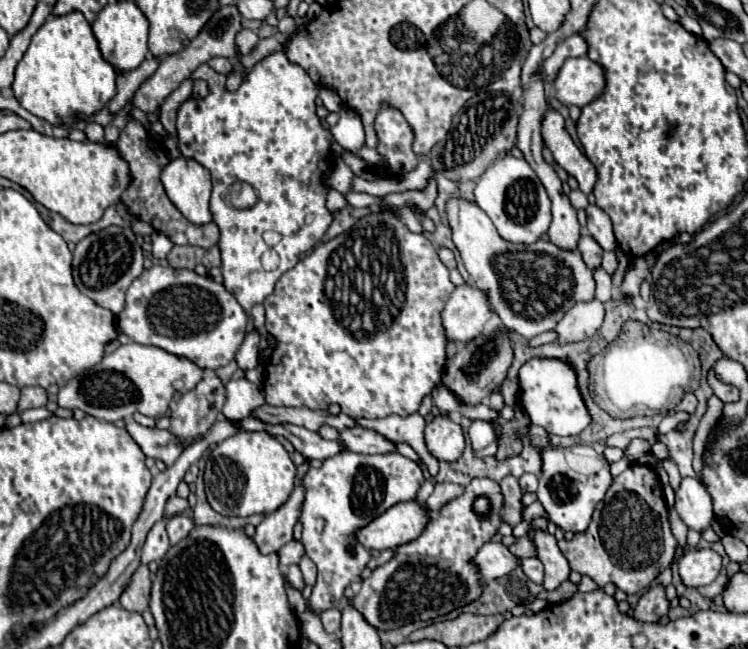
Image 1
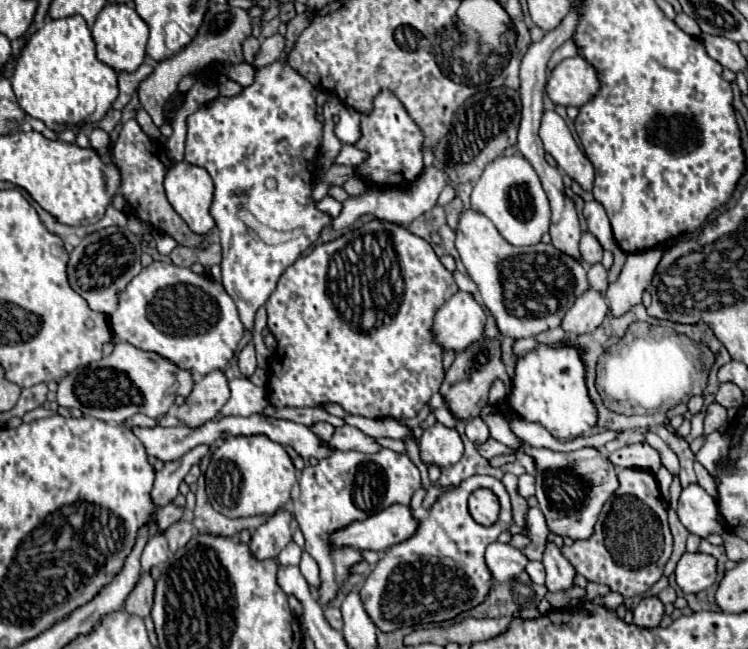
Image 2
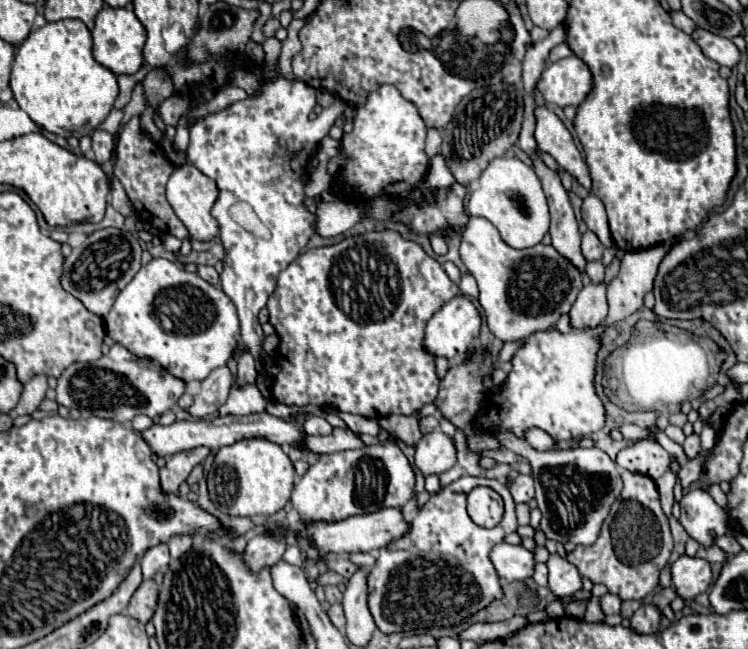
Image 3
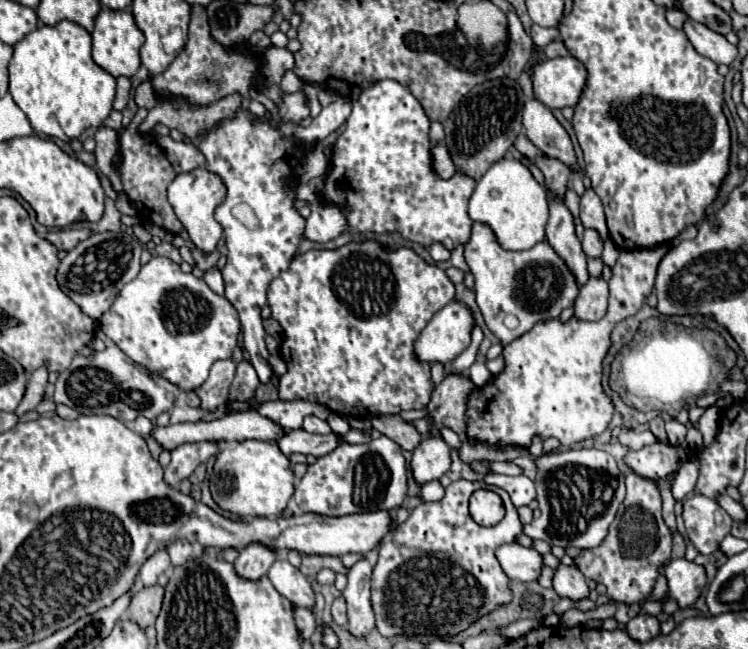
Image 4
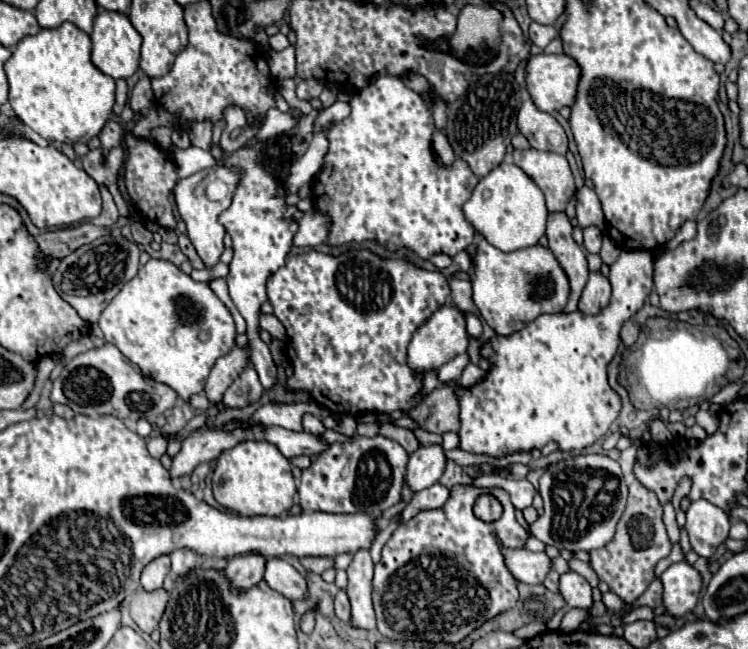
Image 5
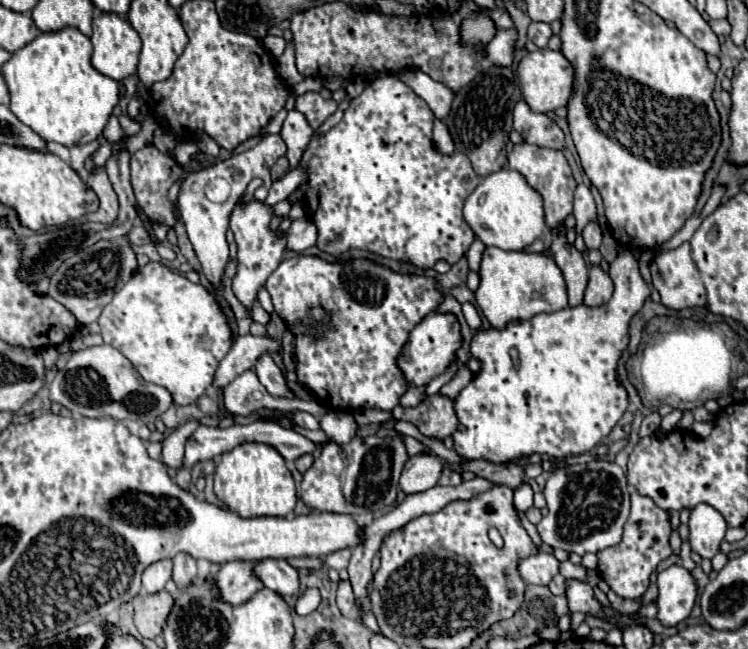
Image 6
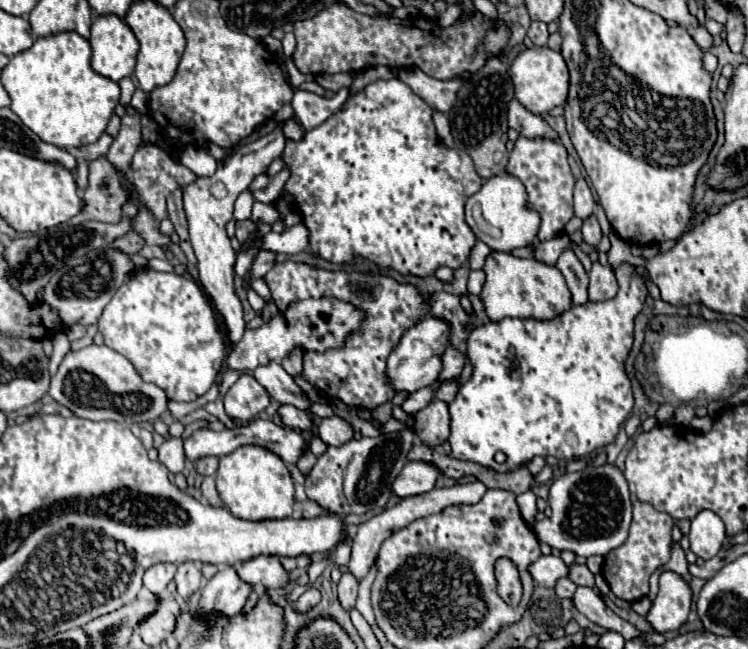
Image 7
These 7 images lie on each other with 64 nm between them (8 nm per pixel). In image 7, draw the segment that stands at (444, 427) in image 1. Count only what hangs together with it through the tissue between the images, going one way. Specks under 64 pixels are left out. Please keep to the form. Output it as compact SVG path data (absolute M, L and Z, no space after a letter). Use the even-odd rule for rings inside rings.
M406 462L400 476L394 480L394 494L400 498L430 492L438 478L438 468L430 462Z

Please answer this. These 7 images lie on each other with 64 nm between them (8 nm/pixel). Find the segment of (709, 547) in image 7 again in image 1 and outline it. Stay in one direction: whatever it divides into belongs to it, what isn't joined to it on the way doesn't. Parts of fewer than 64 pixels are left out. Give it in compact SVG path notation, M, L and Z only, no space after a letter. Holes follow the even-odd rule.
M682 478L676 490L676 512L688 528L702 532L714 522L712 498L704 484L696 478Z

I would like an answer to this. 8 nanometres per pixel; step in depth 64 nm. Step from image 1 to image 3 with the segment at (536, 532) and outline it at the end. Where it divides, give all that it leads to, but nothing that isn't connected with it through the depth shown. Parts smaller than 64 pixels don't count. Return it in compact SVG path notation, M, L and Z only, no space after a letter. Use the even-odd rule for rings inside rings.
M550 554L546 566L548 566L548 588L556 596L560 598L572 596L576 590L582 588L582 578L576 566L572 566L560 554Z

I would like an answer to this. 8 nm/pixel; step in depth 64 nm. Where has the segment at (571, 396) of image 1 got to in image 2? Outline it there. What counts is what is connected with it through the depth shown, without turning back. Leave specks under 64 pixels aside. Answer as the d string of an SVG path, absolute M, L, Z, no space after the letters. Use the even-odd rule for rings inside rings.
M538 346L528 352L516 366L516 374L512 378L512 392L506 402L498 406L500 412L514 412L528 422L542 424L554 438L572 440L584 432L588 432L596 420L596 408L586 392L584 382L584 366L580 362L580 350L568 346Z

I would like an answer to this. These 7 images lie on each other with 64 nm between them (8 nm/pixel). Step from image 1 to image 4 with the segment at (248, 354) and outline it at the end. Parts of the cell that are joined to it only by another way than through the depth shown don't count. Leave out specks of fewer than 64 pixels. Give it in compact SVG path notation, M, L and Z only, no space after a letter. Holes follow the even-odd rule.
M242 360L236 366L236 376L230 386L230 400L248 400L254 396L260 380L256 378L256 370L248 360Z

